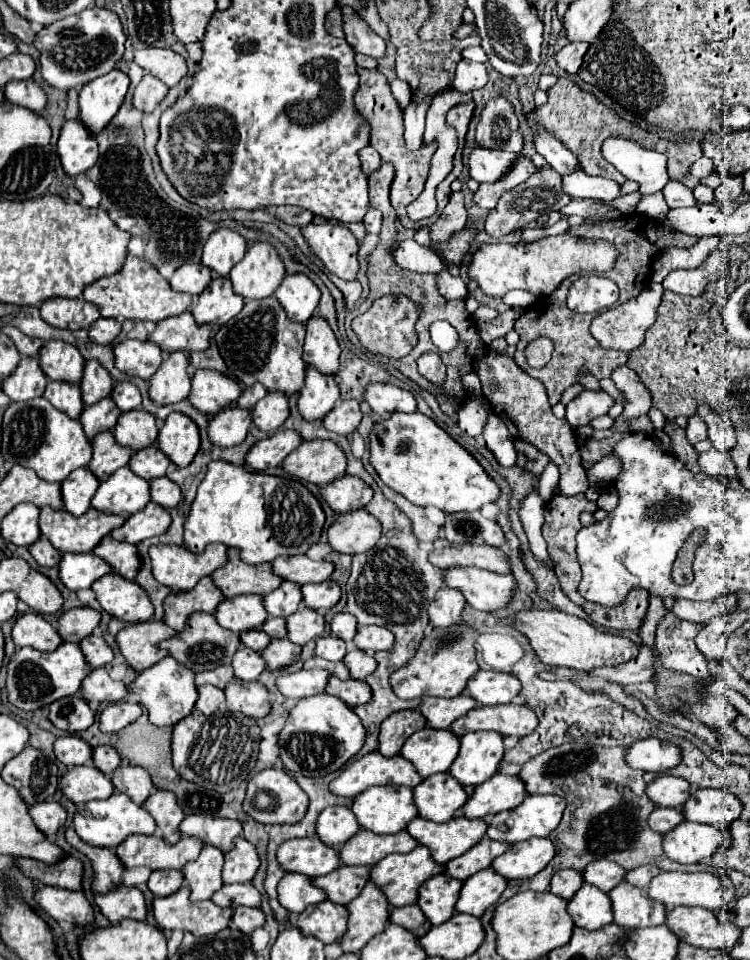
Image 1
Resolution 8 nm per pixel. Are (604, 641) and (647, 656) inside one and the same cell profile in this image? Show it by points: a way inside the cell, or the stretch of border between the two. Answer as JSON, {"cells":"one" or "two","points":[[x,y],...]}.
{"cells":"two","points":[[589,673],[594,668],[614,667],[622,665],[624,662],[629,662],[639,654],[639,648]]}

